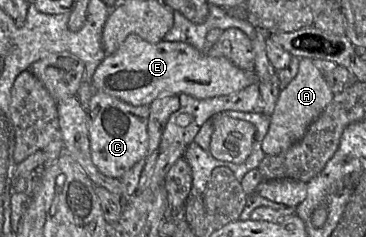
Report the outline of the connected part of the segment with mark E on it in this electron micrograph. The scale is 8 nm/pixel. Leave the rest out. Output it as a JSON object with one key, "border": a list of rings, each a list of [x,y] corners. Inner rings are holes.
{"border":[[[129,35],[119,49],[106,55],[92,78],[94,91],[101,91],[133,106],[149,105],[158,98],[187,94],[208,99],[236,93],[257,82],[254,71],[241,70],[228,59],[211,57],[182,42],[149,43]]]}

